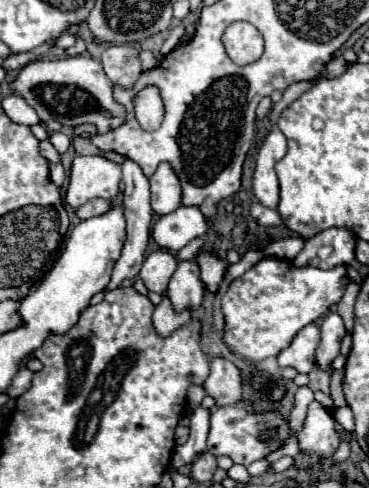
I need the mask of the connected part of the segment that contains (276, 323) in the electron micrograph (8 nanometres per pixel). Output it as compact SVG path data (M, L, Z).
M263 257L257 265L235 279L221 299L223 309L223 343L237 357L251 363L259 363L267 357L277 357L297 331L315 319L323 317L331 305L335 305L349 279L343 265L333 269L295 267L291 261L277 257Z

